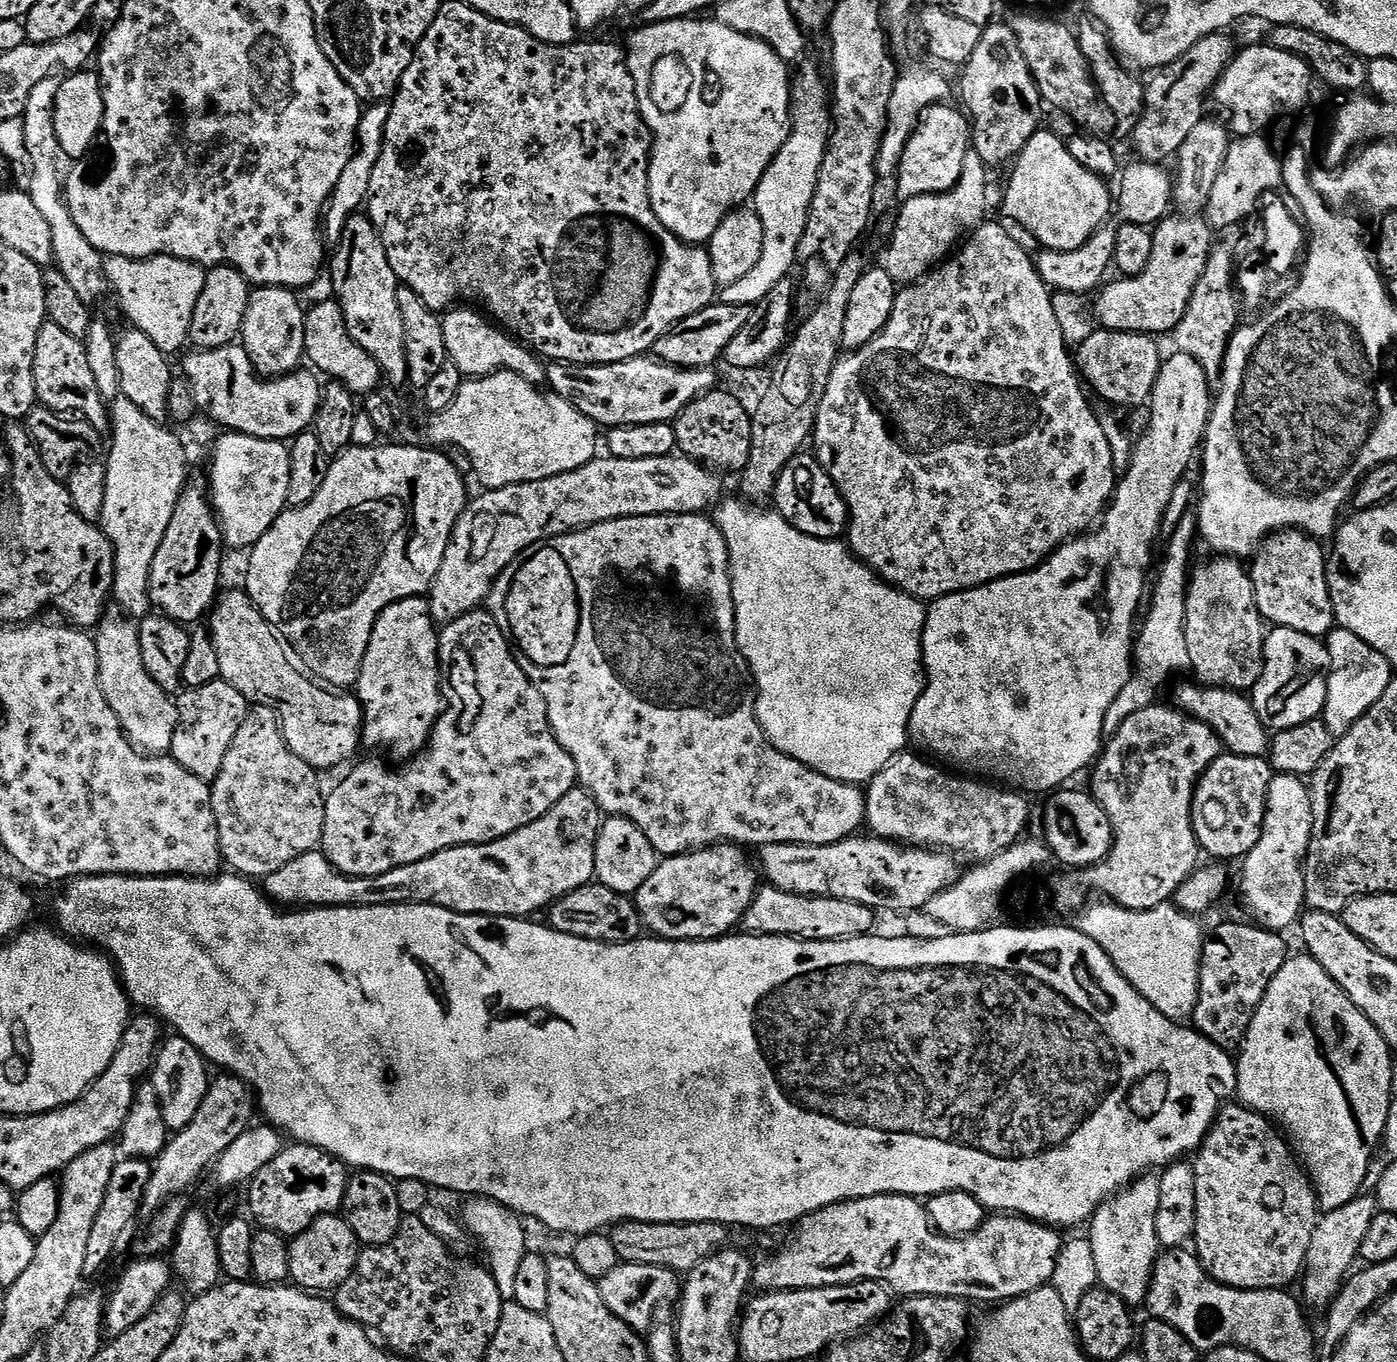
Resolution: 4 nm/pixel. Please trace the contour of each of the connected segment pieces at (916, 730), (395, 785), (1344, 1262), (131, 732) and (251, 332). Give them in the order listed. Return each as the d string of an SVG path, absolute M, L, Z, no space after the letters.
M1173 351L1172 354L1173 356L1169 360L1167 357L1160 365L1160 373L1156 379L1150 401L1152 417L1148 420L1148 429L1145 430L1144 437L1140 441L1138 439L1135 441L1129 468L1119 477L1116 490L1113 492L1111 501L1099 521L1098 529L1100 528L1100 532L1092 530L1087 534L1081 534L1069 540L1067 544L1056 549L1052 555L1044 559L1031 572L1019 572L1016 576L1004 576L1001 580L984 584L981 588L955 592L949 596L943 596L940 600L933 600L927 605L928 617L924 623L924 633L922 634L926 683L924 693L918 698L908 723L908 735L911 743L913 745L916 743L917 746L915 745L915 747L921 753L927 754L937 761L953 760L954 763L961 764L965 768L963 771L973 777L991 778L1009 789L1019 790L1024 794L1029 794L1028 792L1051 793L1053 790L1067 785L1071 781L1068 780L1071 776L1078 775L1084 767L1087 769L1099 757L1102 751L1100 736L1105 735L1106 710L1110 710L1110 702L1114 702L1114 698L1118 698L1118 694L1122 694L1122 686L1126 686L1126 682L1132 677L1134 629L1138 624L1138 612L1136 616L1136 610L1139 606L1141 609L1142 600L1140 604L1140 598L1143 594L1145 597L1146 585L1150 580L1148 567L1152 564L1152 547L1156 544L1156 538L1158 539L1161 535L1161 524L1175 487L1178 486L1180 480L1185 479L1186 472L1184 471L1187 470L1188 463L1195 456L1197 459L1198 449L1201 447L1204 431L1212 413L1214 392L1206 374L1203 372L1203 366L1194 358L1188 357L1187 354L1180 351Z
M477 610L462 614L462 618L454 618L449 624L443 625L438 633L439 668L442 673L442 689L443 695L446 697L446 707L443 709L439 720L436 721L422 754L417 754L407 762L401 763L399 765L401 768L397 772L390 765L383 764L380 760L364 760L361 764L353 763L347 769L349 772L345 774L344 781L333 792L327 793L324 802L326 822L322 830L319 847L322 849L324 857L337 870L347 876L386 874L386 870L394 870L398 866L418 862L422 858L430 858L430 854L438 854L447 848L457 848L467 844L485 844L486 842L494 842L498 838L506 838L506 834L514 834L514 830L522 830L522 826L530 826L530 822L542 818L568 791L577 787L574 758L559 744L554 733L549 730L540 732L540 722L542 726L540 694L535 688L534 682L523 672L521 661L506 635L505 629L500 628L498 622L489 612Z
M1361 1194L1346 1206L1325 1213L1317 1221L1314 1234L1311 1235L1310 1249L1307 1250L1307 1265L1302 1278L1304 1294L1312 1305L1325 1309L1331 1307L1338 1298L1351 1273L1352 1264L1359 1259L1362 1241L1378 1209L1375 1195Z
M105 619L95 633L100 689L118 722L124 727L129 740L145 754L171 753L178 714L173 697L150 678L142 662L140 633L135 627L127 628L120 620Z
M263 286L257 287L249 295L248 309L246 310L246 318L244 319L242 343L248 352L248 357L252 359L253 367L265 378L286 376L290 372L297 371L305 359L304 318L306 308L305 305L300 305L300 300L296 296L299 295L291 288L265 288Z

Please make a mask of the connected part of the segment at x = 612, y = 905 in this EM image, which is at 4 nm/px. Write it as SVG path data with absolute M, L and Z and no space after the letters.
M599 882L586 884L565 896L559 896L546 914L547 923L554 930L578 938L597 940L600 944L628 944L632 940L641 939L646 932L635 899L623 892L610 890L610 886Z

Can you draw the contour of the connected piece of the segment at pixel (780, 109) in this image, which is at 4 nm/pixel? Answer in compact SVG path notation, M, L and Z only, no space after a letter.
M704 18L645 23L629 38L628 44L626 43L626 59L630 74L634 78L640 113L652 132L652 161L648 171L648 189L654 214L658 214L658 222L662 222L666 230L670 230L685 244L704 246L712 239L714 230L718 230L718 226L728 217L729 212L747 205L755 197L758 182L762 182L762 174L766 174L770 162L788 141L788 134L792 130L792 80L790 72L788 76L789 65L766 42L742 34L715 18L700 19Z

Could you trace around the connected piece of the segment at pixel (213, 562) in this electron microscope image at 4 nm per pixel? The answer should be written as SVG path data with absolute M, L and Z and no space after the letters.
M185 487L174 508L170 526L150 566L149 598L151 607L185 626L209 615L218 596L220 563L226 552L224 536L212 501L200 488Z

